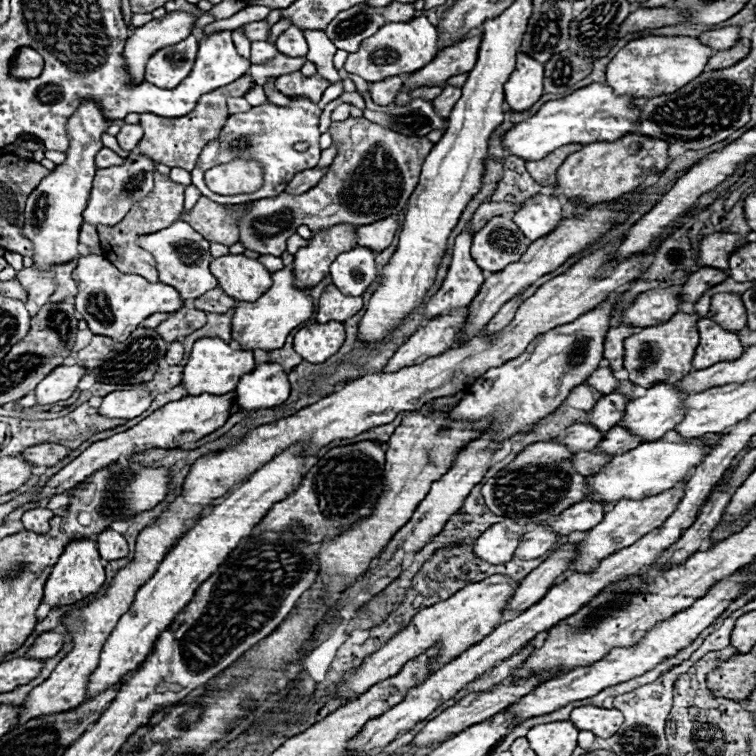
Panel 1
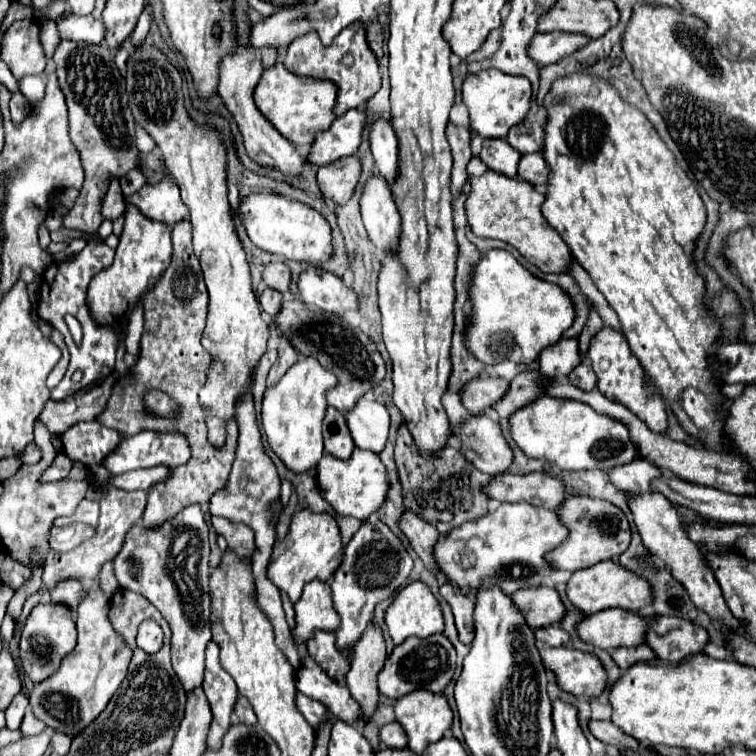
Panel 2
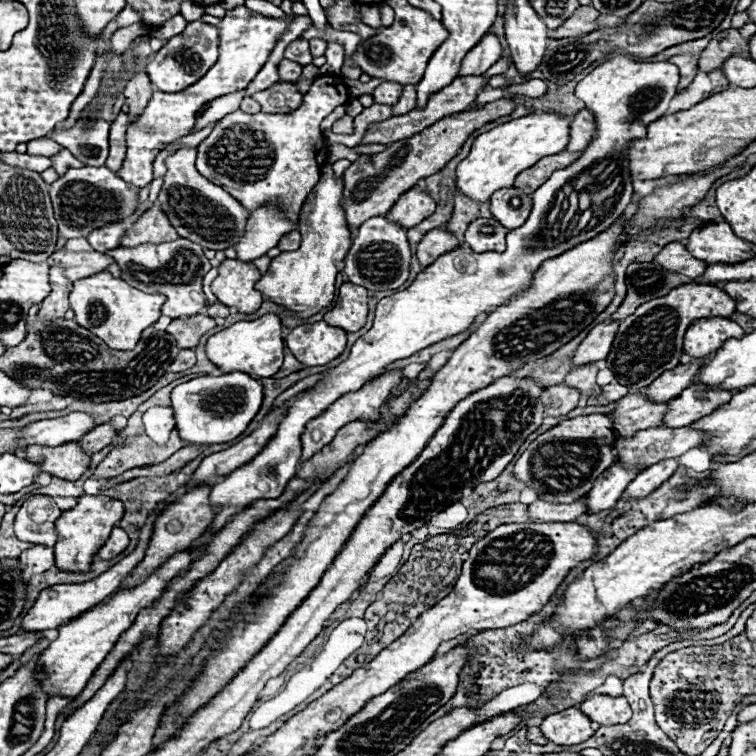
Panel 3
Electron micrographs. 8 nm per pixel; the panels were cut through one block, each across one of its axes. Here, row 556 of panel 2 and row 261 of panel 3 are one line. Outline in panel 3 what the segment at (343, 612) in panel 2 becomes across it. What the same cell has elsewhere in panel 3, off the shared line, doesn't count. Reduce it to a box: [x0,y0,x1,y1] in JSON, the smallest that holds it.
[342,216,410,292]

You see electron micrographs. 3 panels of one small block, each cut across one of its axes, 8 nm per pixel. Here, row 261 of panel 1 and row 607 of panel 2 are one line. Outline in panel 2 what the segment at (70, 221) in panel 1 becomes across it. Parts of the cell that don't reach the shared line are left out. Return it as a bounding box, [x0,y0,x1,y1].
[20,602,76,682]

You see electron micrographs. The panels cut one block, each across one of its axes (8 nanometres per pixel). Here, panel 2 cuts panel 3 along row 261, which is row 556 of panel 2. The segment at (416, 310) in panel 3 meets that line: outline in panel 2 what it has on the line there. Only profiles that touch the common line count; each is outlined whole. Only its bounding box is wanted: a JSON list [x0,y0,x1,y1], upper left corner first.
[434,502,568,594]

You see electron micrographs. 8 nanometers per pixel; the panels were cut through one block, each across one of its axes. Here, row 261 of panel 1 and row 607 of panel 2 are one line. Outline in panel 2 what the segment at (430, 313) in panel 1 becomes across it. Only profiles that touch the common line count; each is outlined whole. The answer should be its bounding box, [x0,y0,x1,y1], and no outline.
[440,584,474,646]

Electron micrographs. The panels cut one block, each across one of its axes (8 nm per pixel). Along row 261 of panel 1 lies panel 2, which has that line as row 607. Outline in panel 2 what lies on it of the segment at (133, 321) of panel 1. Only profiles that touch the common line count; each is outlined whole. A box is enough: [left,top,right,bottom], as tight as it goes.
[30,590,132,738]

